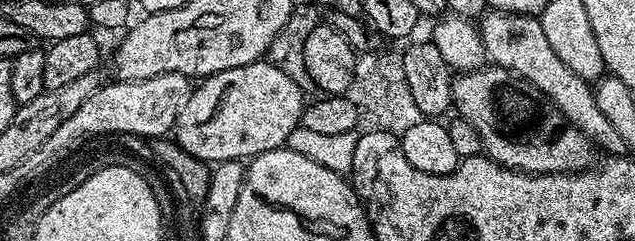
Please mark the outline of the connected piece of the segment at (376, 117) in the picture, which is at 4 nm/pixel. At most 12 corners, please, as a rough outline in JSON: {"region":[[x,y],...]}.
{"region":[[358,57],[345,96],[362,133],[399,136],[423,115],[400,59]]}

